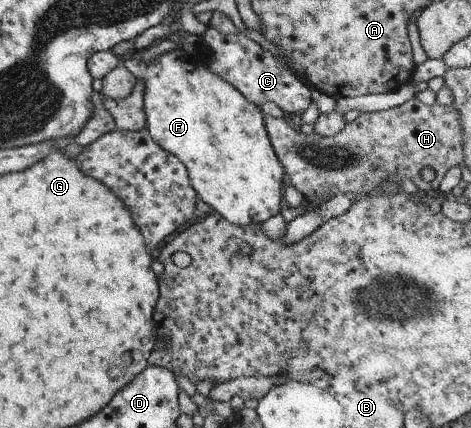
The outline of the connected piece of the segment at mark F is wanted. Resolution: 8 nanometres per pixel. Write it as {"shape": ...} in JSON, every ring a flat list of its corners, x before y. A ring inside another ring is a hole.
{"shape":[[180,48,162,53,148,65,142,61,139,54,128,53,122,56,121,61,123,66,144,85,142,107,145,130,156,145,166,153,174,155,184,165,188,181,198,200,205,202,228,223,240,227,250,223,263,223,272,215,280,213,284,169,268,141,263,115,259,108,246,101,233,85,210,73,204,67,201,58,188,56]]}

